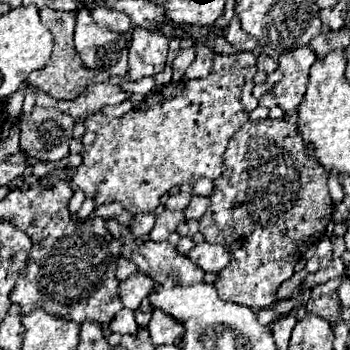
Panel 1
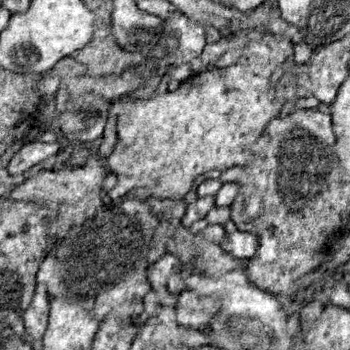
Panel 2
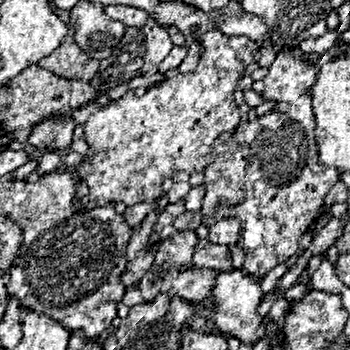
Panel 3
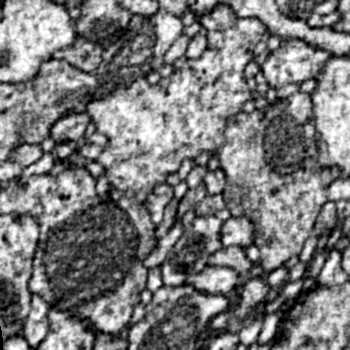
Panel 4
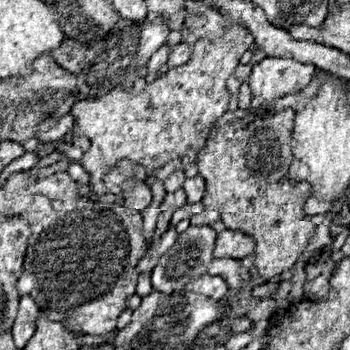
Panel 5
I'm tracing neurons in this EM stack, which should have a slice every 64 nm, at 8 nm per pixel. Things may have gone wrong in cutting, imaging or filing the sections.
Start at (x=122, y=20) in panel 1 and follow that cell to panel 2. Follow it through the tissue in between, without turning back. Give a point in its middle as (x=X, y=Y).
(x=148, y=6)

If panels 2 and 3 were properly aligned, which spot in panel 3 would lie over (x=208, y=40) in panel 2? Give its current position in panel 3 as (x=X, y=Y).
(x=174, y=44)

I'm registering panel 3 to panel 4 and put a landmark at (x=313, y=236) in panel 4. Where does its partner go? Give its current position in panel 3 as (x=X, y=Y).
(x=303, y=241)

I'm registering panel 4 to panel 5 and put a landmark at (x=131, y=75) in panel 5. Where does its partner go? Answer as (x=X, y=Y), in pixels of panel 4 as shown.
(x=145, y=71)

